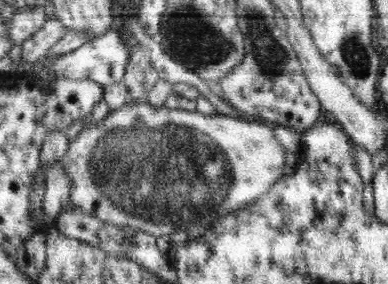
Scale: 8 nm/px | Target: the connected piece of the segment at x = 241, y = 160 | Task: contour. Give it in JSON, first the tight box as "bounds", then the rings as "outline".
{"bounds":[61,101,288,238],"outline":[[[132,101],[125,103],[119,108],[109,112],[107,117],[102,121],[91,119],[85,124],[83,130],[73,142],[69,142],[67,154],[61,158],[65,175],[71,179],[71,200],[70,204],[75,209],[79,209],[85,214],[97,217],[103,222],[114,224],[115,226],[130,226],[145,231],[153,236],[170,235],[172,230],[185,230],[189,238],[199,236],[208,228],[221,220],[225,215],[233,214],[237,210],[248,206],[257,200],[261,200],[261,196],[265,196],[273,184],[277,184],[281,180],[281,176],[285,176],[284,166],[288,157],[288,152],[276,140],[273,134],[272,124],[262,122],[249,122],[249,120],[241,120],[231,116],[201,114],[196,110],[183,110],[181,108],[169,109],[163,104],[160,107],[153,107],[149,101]]]}

